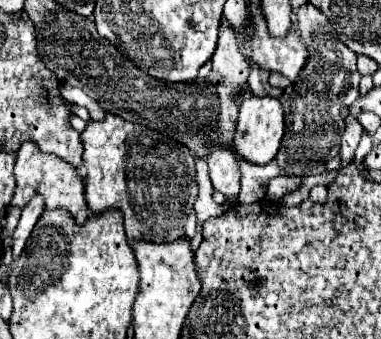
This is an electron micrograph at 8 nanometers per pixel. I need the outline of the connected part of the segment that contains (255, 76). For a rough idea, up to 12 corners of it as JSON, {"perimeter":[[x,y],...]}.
{"perimeter":[[250,69],[250,93],[254,97],[274,95],[268,73]]}

